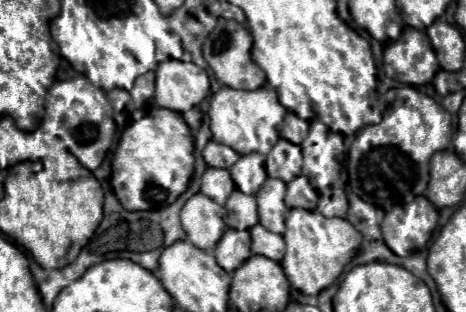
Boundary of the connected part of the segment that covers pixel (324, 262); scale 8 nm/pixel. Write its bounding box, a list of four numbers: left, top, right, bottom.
[282,210,362,296]

